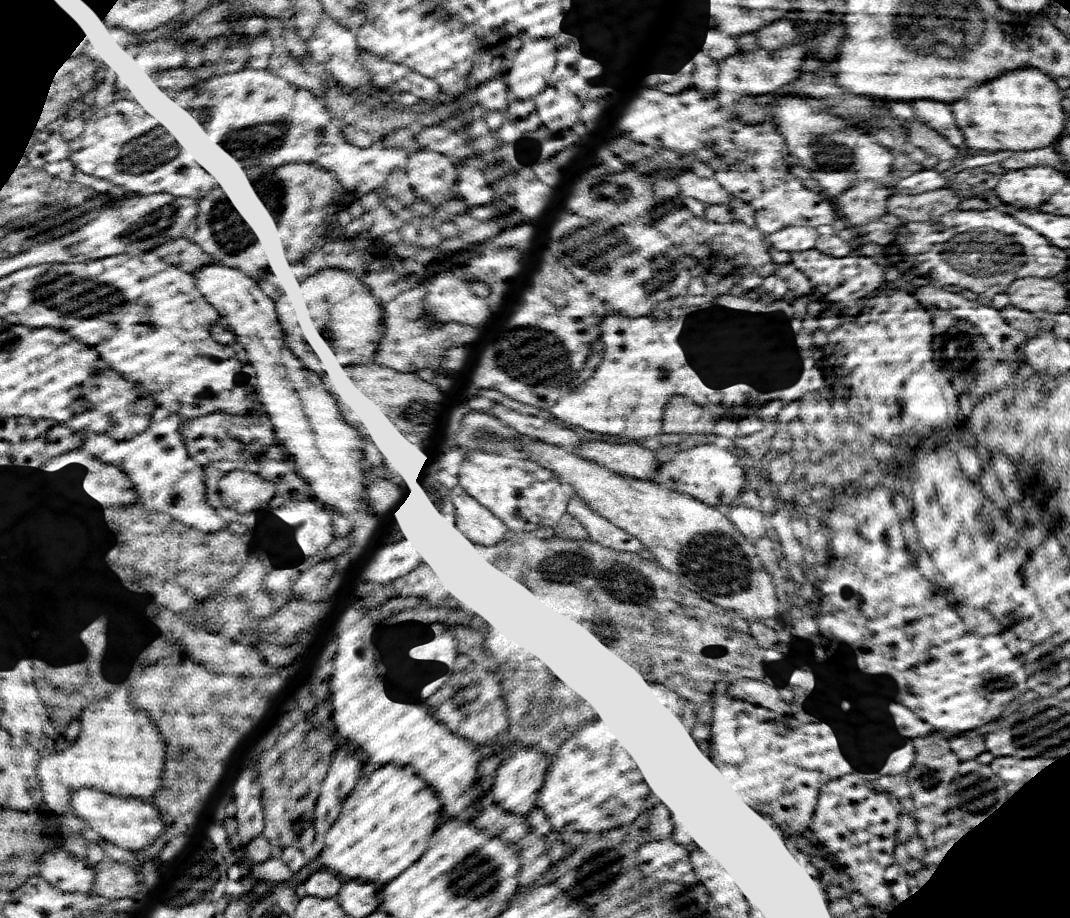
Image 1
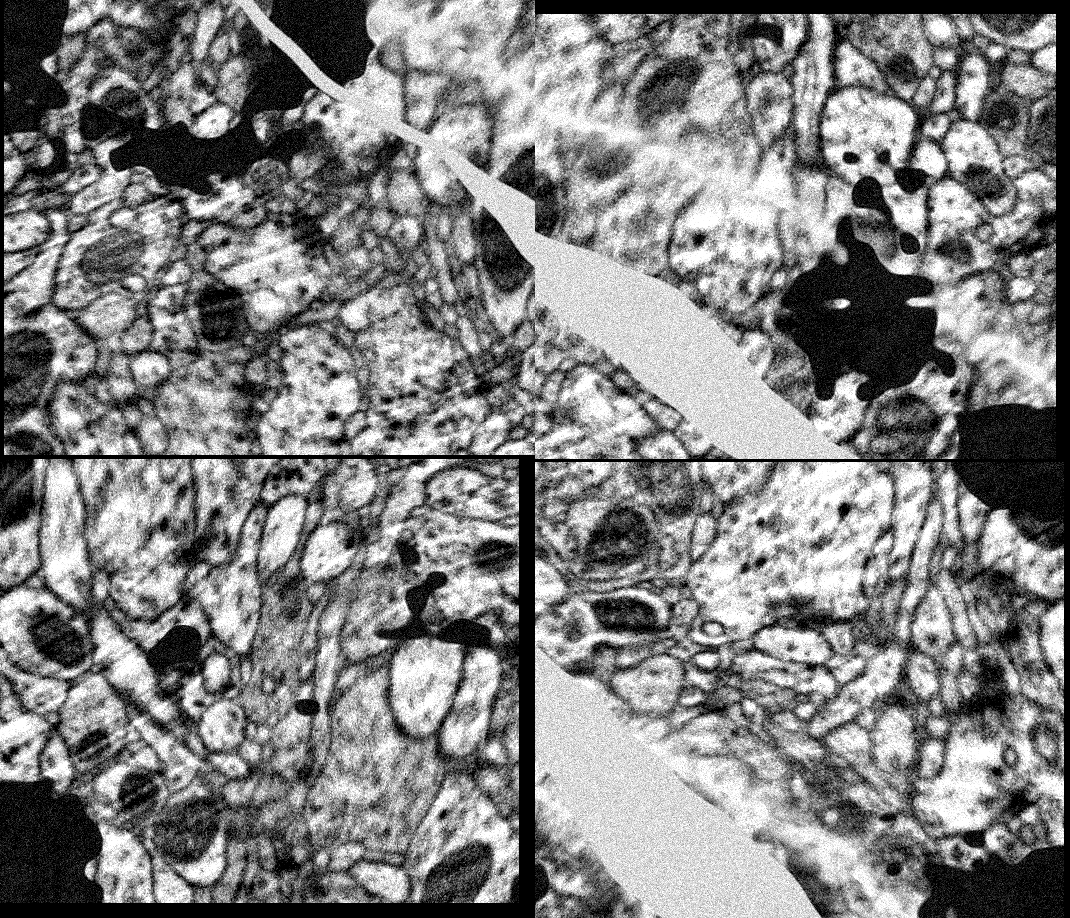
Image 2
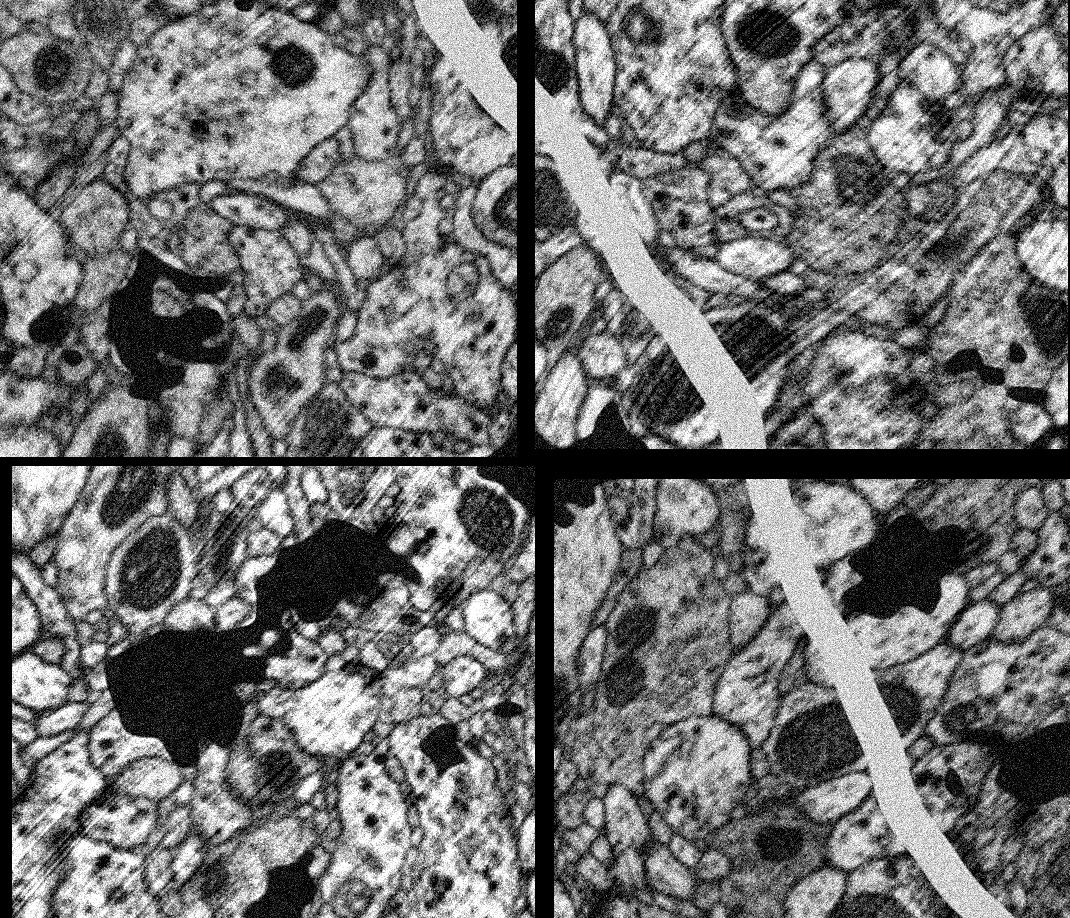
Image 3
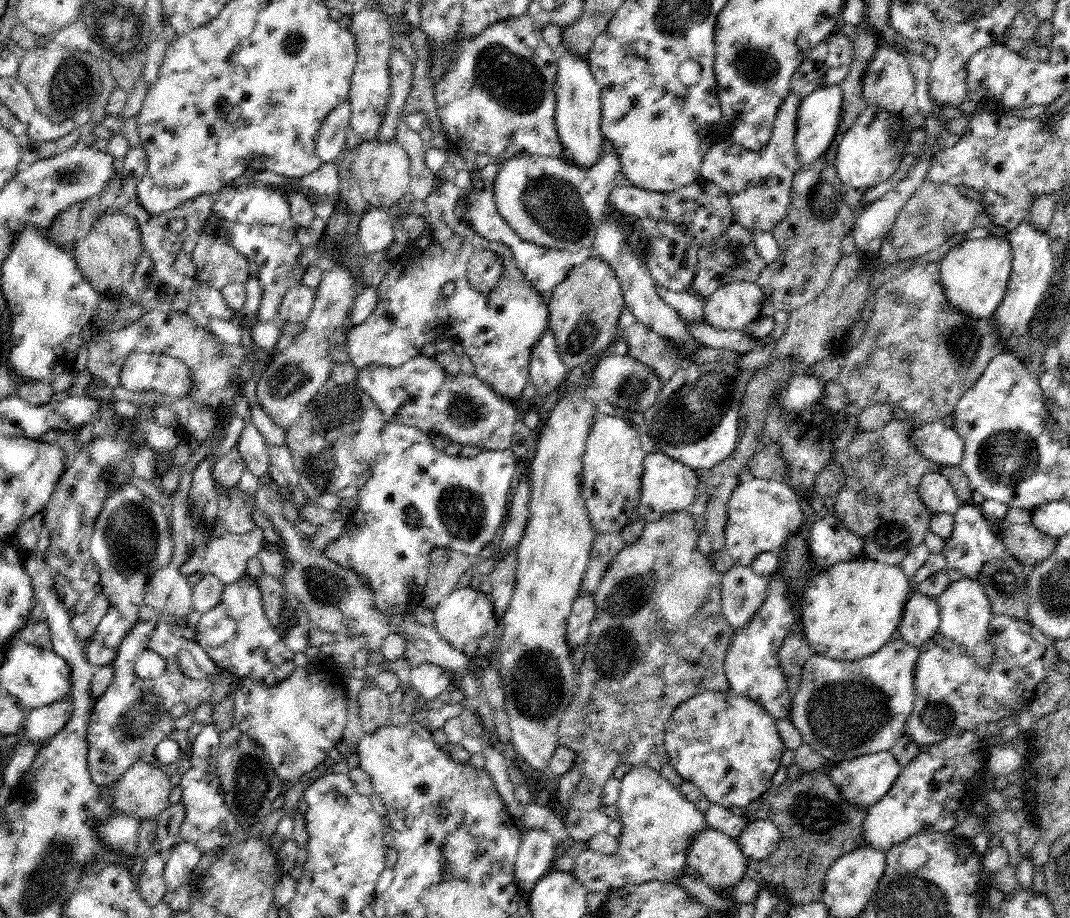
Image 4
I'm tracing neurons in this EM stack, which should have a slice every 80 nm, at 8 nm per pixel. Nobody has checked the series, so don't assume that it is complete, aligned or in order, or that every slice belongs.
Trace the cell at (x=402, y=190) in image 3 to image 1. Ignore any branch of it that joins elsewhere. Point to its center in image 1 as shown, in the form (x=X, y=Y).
(x=435, y=176)

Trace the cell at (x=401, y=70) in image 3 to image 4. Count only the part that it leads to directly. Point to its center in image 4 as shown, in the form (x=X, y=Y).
(x=400, y=83)

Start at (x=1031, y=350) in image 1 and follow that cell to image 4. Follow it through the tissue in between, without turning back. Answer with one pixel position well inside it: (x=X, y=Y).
(x=179, y=862)

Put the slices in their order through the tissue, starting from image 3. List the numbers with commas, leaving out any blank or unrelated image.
3, 4, 2, 1

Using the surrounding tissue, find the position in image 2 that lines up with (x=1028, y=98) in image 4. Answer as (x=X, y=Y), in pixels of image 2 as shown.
(x=492, y=510)

